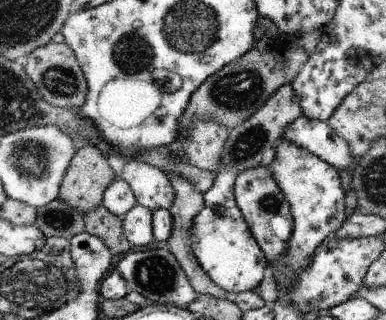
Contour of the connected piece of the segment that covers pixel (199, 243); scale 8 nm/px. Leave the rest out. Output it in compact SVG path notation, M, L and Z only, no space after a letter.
M226 166L224 170L220 170L215 185L204 194L205 205L196 217L191 236L199 265L207 271L212 282L232 296L255 291L268 269L263 247L256 242L255 235L236 202L236 180L236 168Z

